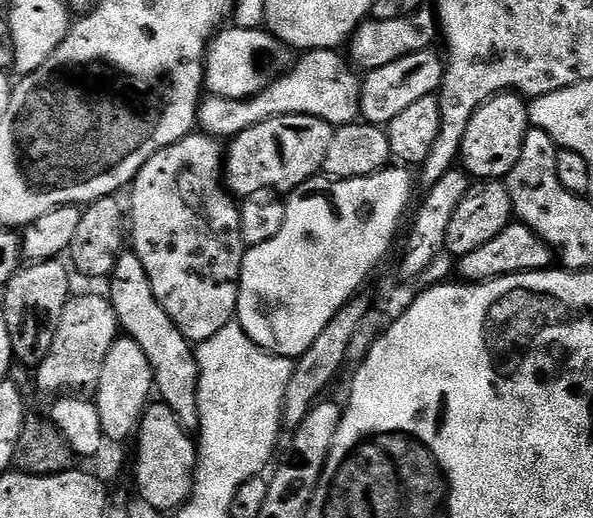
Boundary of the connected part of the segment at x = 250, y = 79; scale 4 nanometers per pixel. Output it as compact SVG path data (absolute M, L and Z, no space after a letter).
M223 28L215 33L206 46L204 58L204 89L211 97L223 97L233 101L249 101L271 83L289 73L292 68L291 50L277 41L265 28Z

